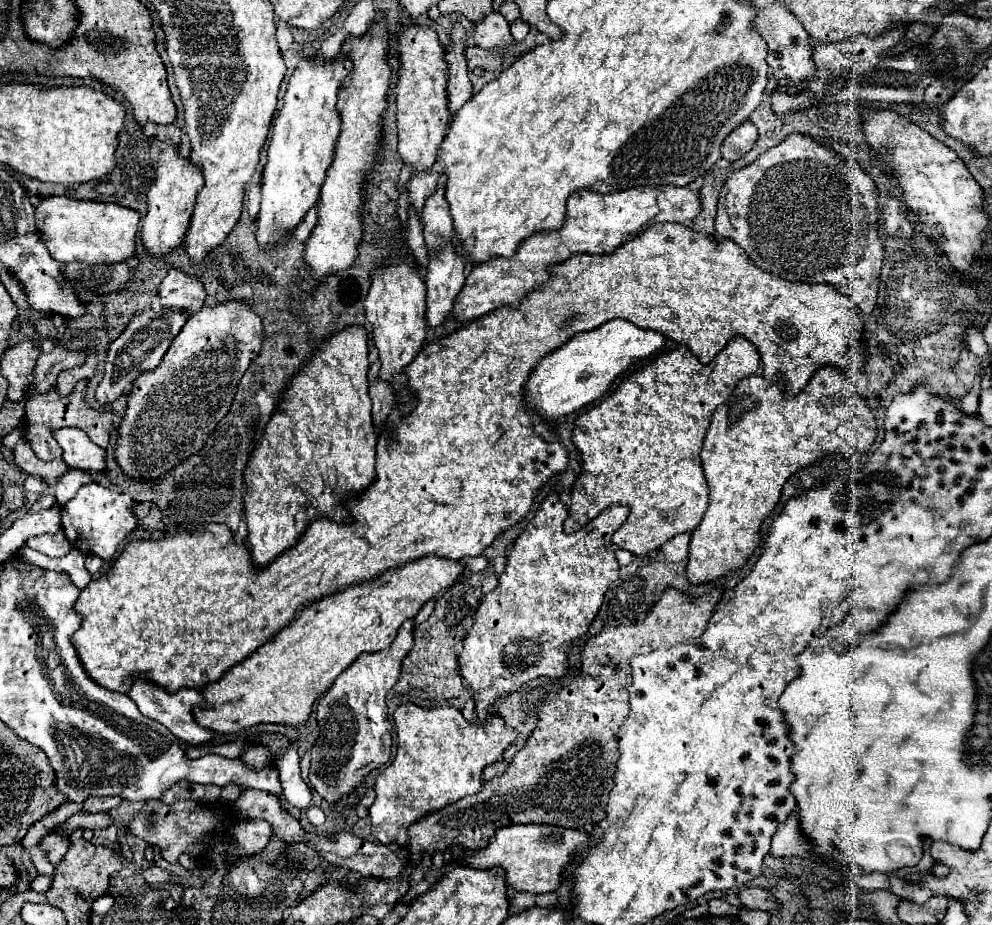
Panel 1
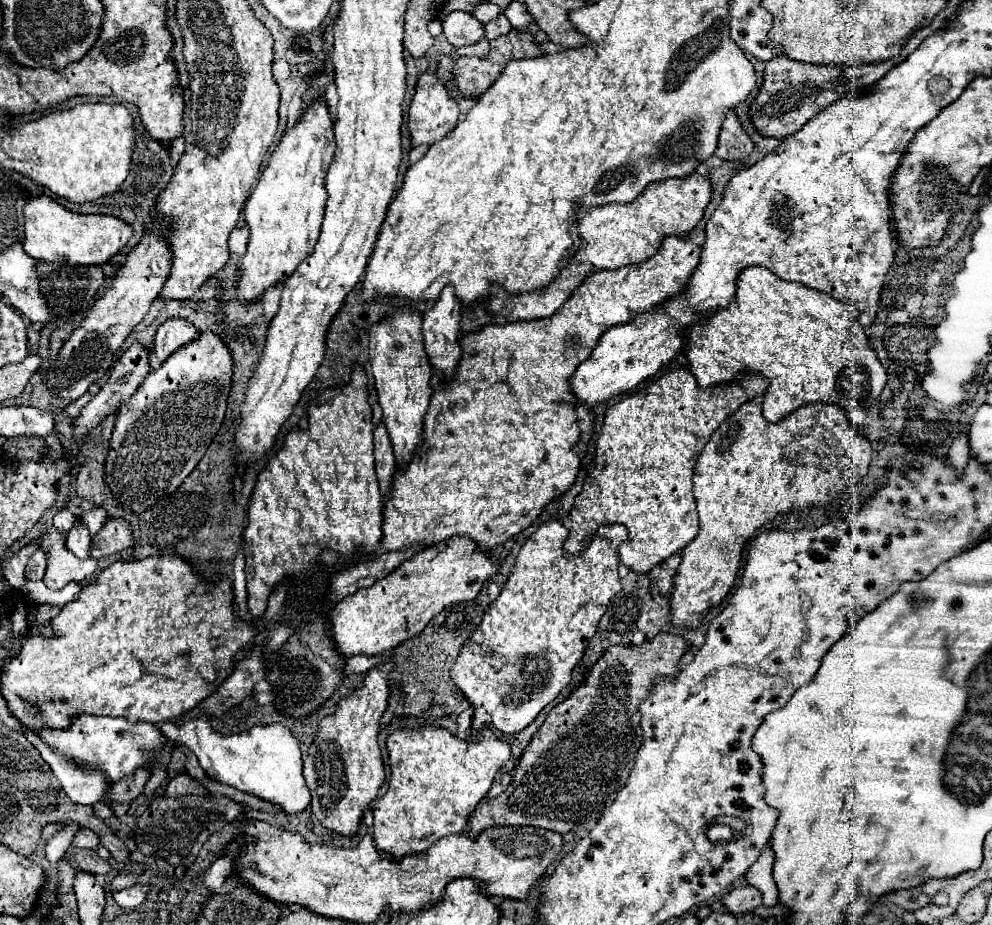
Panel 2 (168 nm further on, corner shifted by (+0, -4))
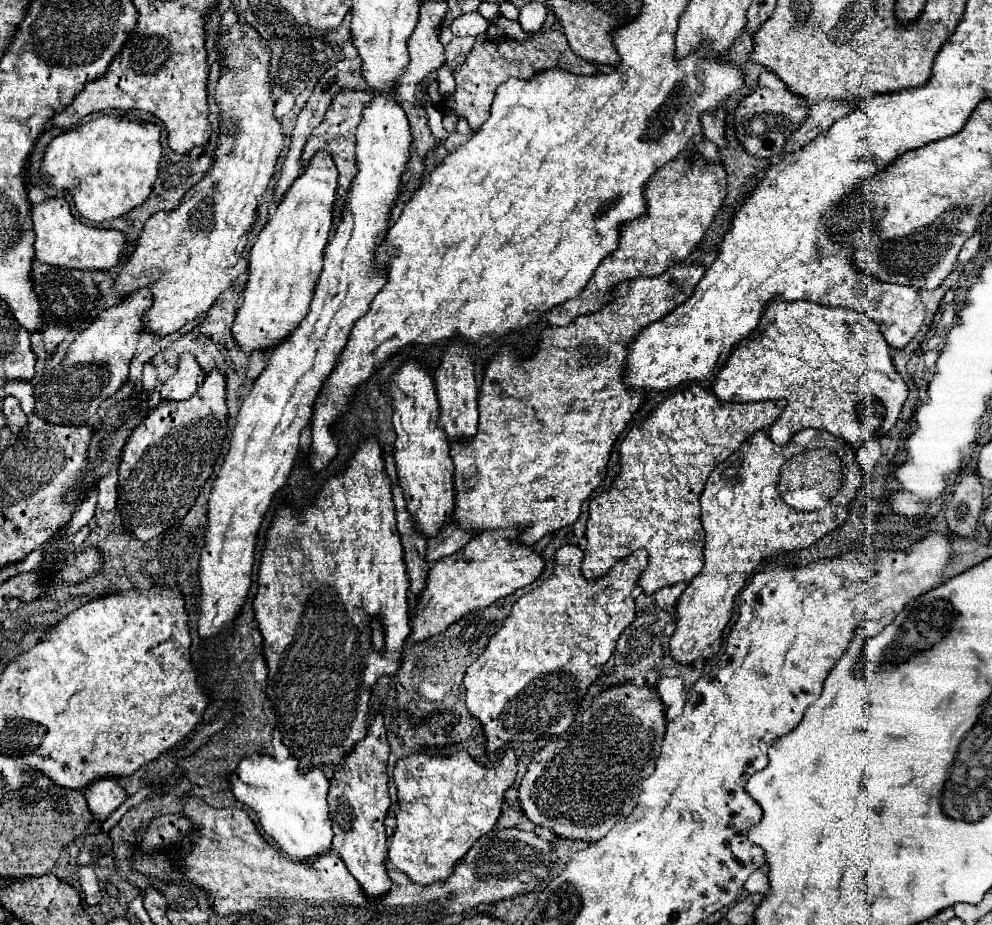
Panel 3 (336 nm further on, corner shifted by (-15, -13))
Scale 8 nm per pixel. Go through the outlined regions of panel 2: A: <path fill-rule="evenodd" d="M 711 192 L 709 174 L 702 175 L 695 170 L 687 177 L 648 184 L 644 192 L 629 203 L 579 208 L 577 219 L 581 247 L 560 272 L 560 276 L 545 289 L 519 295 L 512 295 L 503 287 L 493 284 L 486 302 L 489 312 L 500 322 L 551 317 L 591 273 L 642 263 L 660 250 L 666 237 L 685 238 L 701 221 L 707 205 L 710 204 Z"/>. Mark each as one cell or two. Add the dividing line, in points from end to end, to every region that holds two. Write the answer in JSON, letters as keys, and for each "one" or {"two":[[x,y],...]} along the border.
{"A":"one"}

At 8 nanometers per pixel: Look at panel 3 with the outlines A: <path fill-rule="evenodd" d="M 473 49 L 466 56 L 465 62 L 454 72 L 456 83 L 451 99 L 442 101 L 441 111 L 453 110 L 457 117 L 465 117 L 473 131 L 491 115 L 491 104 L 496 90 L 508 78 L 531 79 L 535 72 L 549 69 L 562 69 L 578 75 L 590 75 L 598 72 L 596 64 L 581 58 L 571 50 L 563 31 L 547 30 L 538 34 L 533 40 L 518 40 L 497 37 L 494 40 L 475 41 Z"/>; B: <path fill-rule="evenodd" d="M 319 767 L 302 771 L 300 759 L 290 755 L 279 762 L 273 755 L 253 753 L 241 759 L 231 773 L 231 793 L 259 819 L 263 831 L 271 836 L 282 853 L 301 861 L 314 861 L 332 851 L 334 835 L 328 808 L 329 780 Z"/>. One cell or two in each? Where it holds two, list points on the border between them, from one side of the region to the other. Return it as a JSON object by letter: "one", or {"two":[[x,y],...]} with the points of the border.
{"A":"one","B":"one"}

